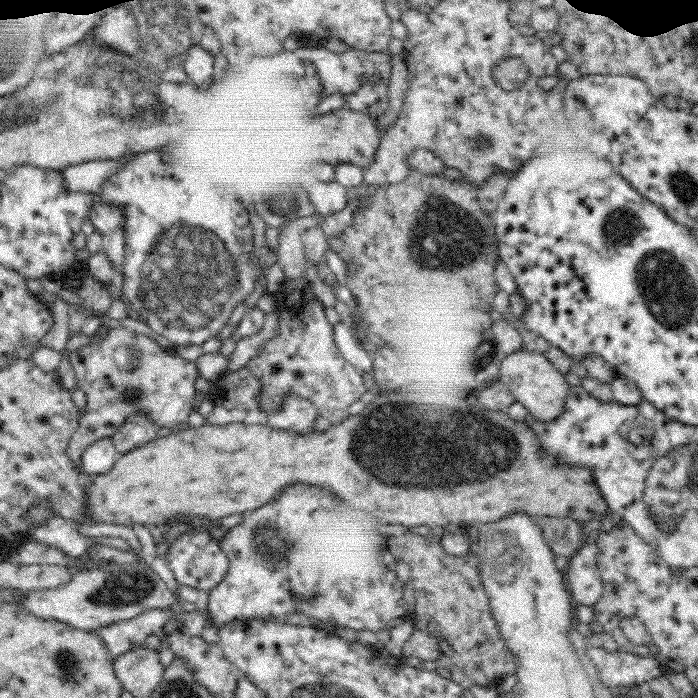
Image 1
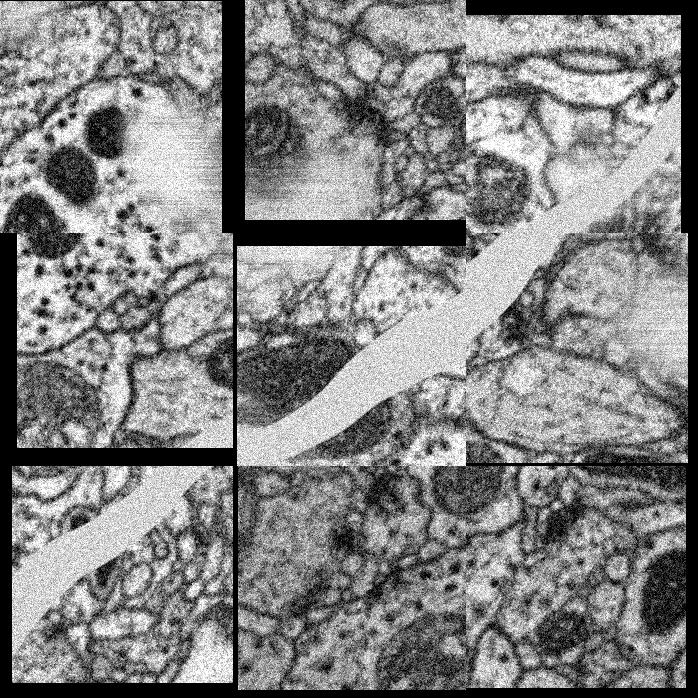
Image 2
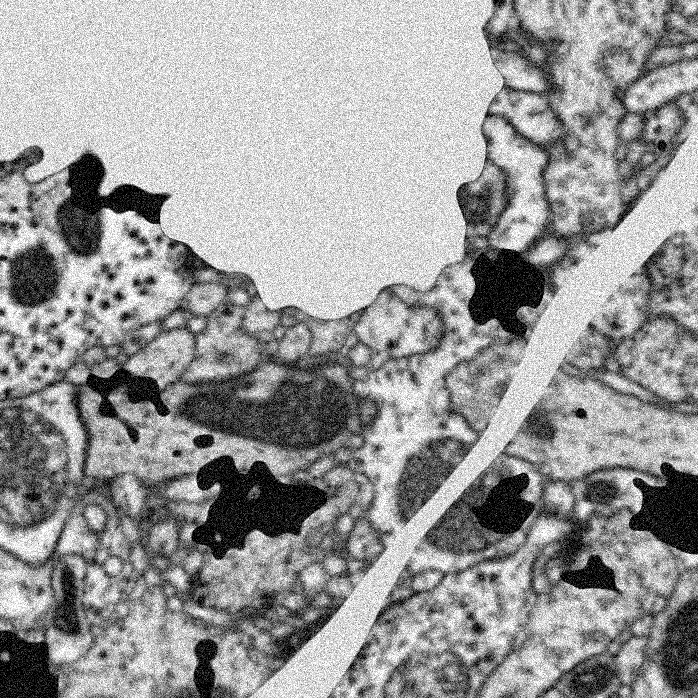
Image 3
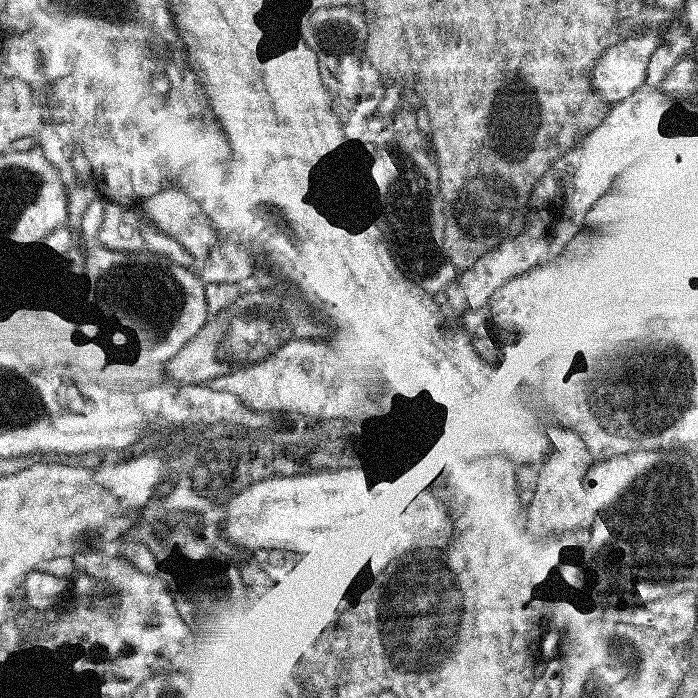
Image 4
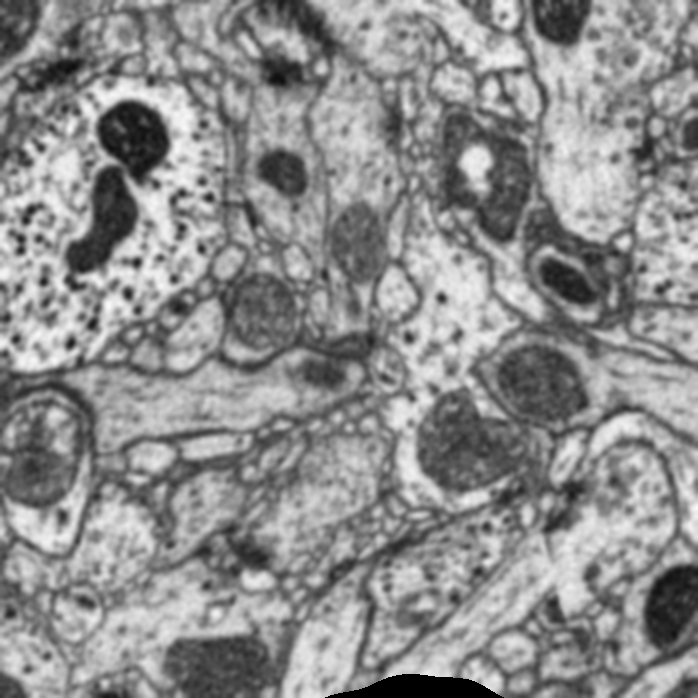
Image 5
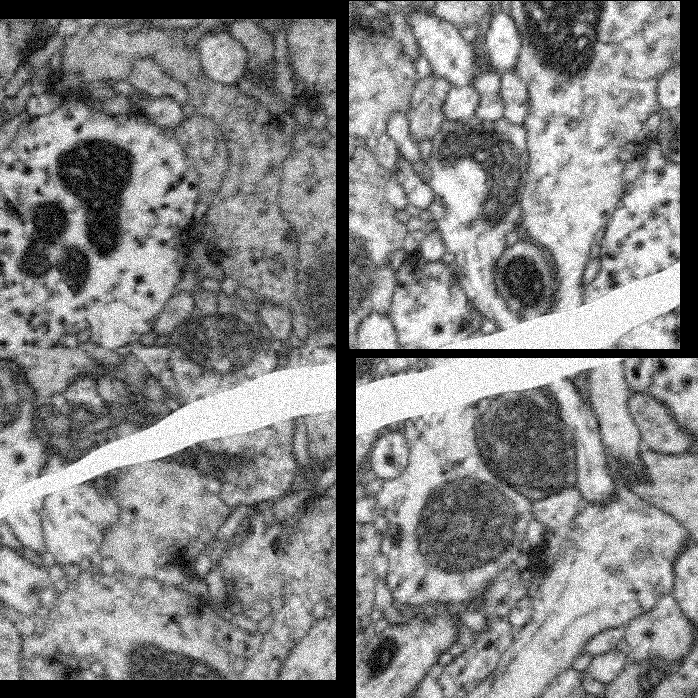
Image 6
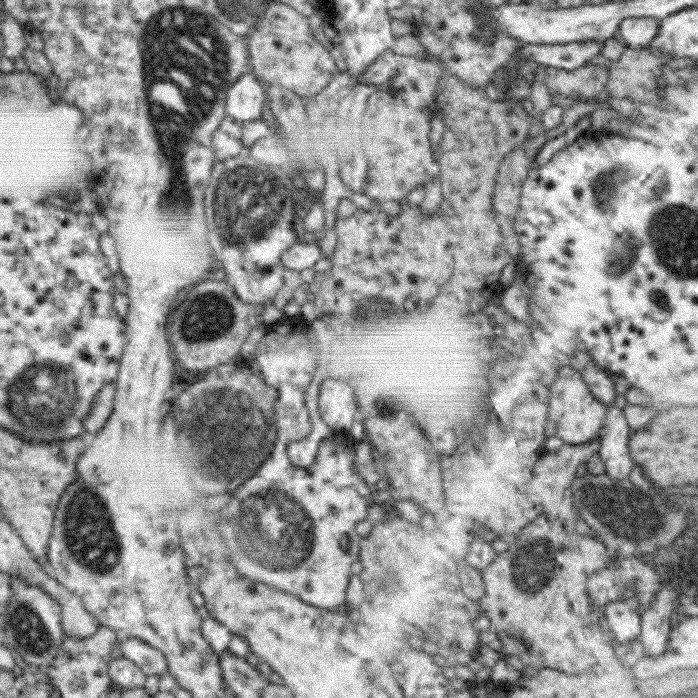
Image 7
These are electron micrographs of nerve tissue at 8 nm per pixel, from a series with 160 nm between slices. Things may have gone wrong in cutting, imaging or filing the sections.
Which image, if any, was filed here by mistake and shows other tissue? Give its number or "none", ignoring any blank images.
4

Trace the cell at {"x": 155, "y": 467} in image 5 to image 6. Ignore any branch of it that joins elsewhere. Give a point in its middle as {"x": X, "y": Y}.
{"x": 82, "y": 390}

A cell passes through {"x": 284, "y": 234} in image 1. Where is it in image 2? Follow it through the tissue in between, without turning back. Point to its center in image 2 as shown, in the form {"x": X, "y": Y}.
{"x": 414, "y": 175}

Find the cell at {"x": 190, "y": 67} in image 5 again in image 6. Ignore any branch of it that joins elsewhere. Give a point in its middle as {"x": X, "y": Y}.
{"x": 145, "y": 76}

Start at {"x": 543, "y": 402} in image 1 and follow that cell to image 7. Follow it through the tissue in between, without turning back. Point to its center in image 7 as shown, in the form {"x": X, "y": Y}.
{"x": 580, "y": 418}

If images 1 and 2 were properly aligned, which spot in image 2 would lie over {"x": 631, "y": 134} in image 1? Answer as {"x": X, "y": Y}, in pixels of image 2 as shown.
{"x": 51, "y": 68}

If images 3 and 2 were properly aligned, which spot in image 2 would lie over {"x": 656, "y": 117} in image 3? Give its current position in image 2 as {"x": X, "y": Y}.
{"x": 648, "y": 110}

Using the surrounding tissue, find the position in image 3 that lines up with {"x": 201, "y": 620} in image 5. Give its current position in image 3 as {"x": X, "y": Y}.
{"x": 171, "y": 657}

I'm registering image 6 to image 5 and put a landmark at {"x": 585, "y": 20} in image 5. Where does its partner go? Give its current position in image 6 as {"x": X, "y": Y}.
{"x": 590, "y": 19}

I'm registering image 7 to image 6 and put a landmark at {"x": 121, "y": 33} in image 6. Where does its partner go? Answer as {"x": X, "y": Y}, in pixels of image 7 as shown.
{"x": 596, "y": 54}

